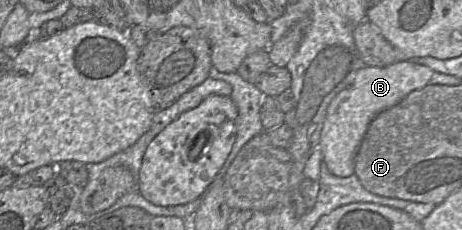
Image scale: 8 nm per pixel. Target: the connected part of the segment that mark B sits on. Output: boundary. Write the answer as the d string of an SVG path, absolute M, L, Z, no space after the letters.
M409 60L384 67L365 66L360 69L353 83L339 92L327 108L319 148L328 170L338 177L353 175L356 153L372 119L398 104L412 91L428 85L434 72L425 65Z

